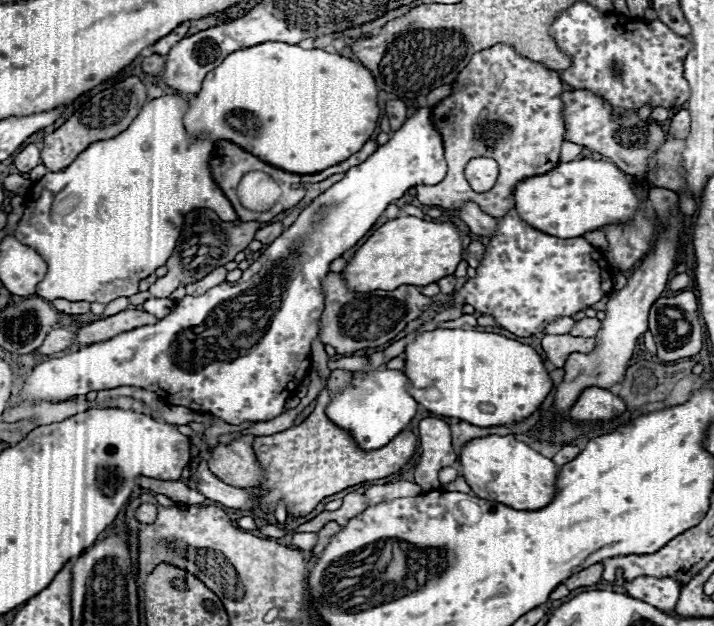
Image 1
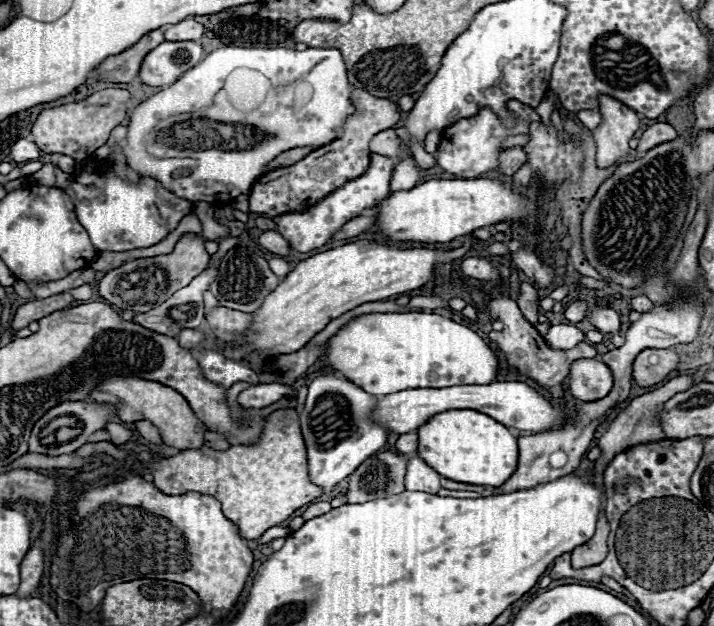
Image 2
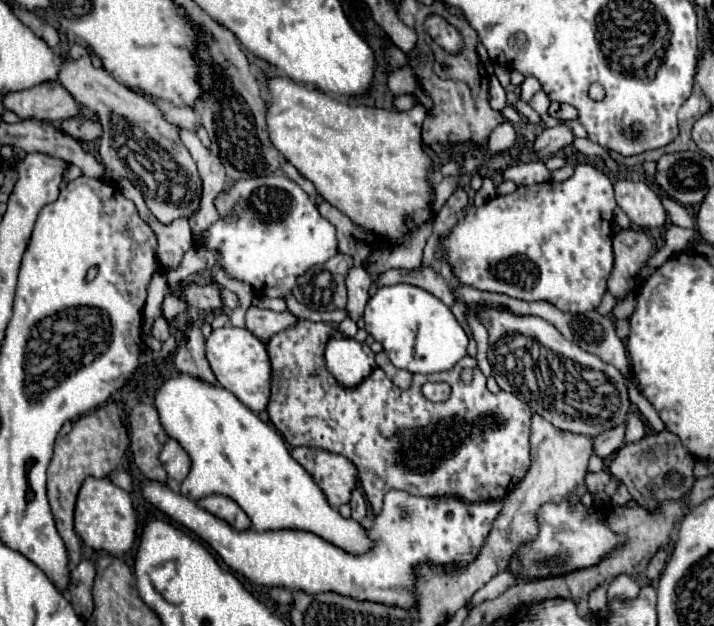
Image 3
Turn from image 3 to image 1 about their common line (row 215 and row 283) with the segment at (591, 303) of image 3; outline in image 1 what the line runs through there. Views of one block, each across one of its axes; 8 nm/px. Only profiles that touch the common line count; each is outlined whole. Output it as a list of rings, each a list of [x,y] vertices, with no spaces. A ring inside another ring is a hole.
[[[510,210],[490,238],[484,258],[476,268],[476,278],[468,278],[462,288],[450,294],[448,306],[470,304],[482,314],[490,314],[498,324],[516,336],[532,336],[556,316],[572,316],[600,302],[612,284],[602,284],[606,262],[598,248],[580,238],[556,238],[522,222]]]

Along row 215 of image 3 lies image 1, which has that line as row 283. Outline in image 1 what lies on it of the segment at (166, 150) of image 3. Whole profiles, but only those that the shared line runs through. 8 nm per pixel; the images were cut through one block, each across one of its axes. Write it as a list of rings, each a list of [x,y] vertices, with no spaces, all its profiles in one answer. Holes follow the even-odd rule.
[[[208,208],[188,212],[184,218],[184,226],[176,242],[176,248],[166,262],[168,274],[158,278],[148,288],[148,292],[152,296],[170,296],[178,286],[188,286],[192,282],[202,280],[204,276],[208,276],[208,272],[224,266],[226,262],[232,262],[238,252],[248,248],[248,244],[254,240],[254,234],[260,226],[262,226],[260,222],[240,222],[240,220],[224,222]]]

